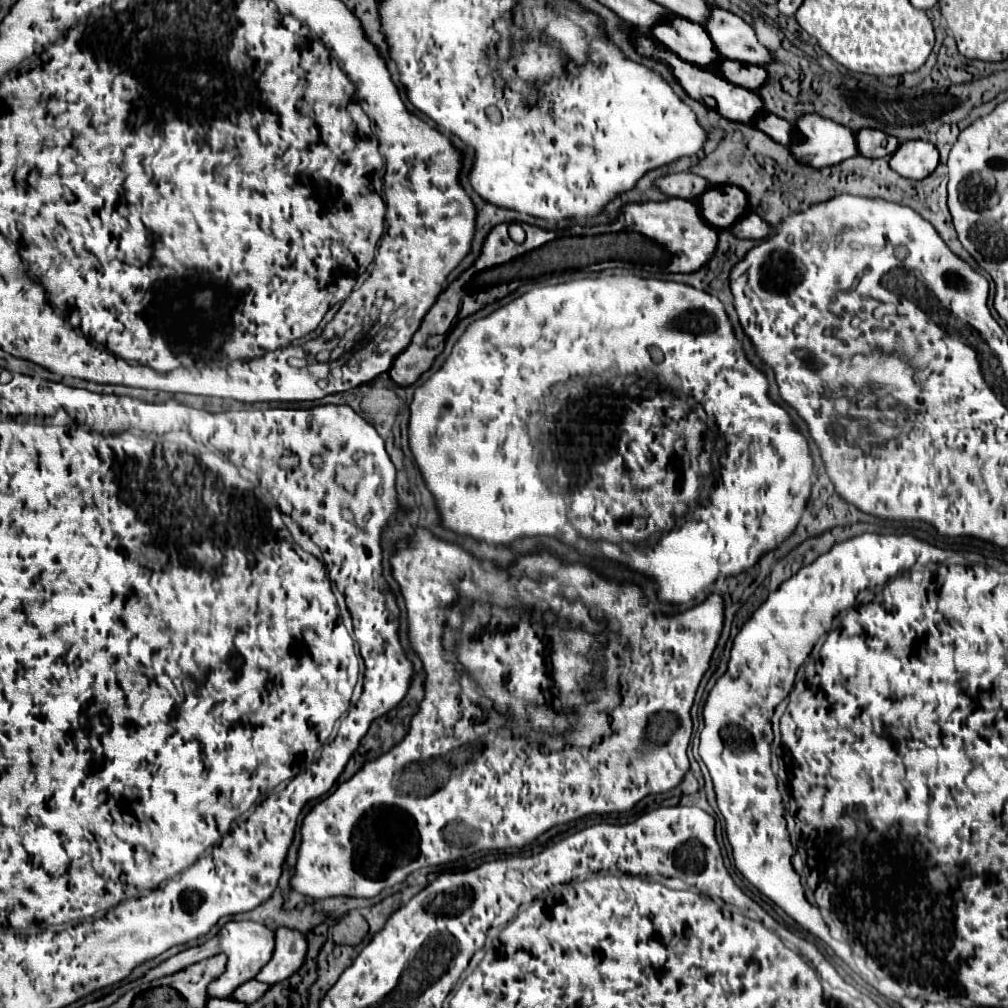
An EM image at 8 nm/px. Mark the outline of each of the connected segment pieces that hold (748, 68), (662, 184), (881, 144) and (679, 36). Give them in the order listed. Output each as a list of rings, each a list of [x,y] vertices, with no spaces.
[[[721,59],[721,65],[717,65],[715,73],[749,91],[757,91],[767,79],[767,71],[763,67],[741,61],[729,61],[729,59]]]
[[[669,173],[669,175],[661,175],[655,181],[655,187],[659,191],[663,191],[667,197],[681,197],[681,199],[697,199],[701,195],[701,191],[705,191],[707,181],[699,175],[693,173]]]
[[[861,129],[857,131],[857,149],[863,157],[887,157],[891,155],[899,141],[891,135],[885,135],[877,129]]]
[[[677,15],[665,17],[661,25],[653,25],[651,35],[669,51],[679,55],[679,59],[689,61],[699,67],[715,67],[717,61],[721,59],[719,53],[715,51],[707,31],[691,23],[687,19],[681,19]]]

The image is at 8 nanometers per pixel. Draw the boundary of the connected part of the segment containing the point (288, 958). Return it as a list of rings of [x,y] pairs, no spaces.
[[[279,927],[275,931],[277,945],[273,959],[257,973],[257,981],[263,981],[267,985],[275,985],[283,979],[289,979],[301,965],[307,953],[307,941],[301,931]]]

